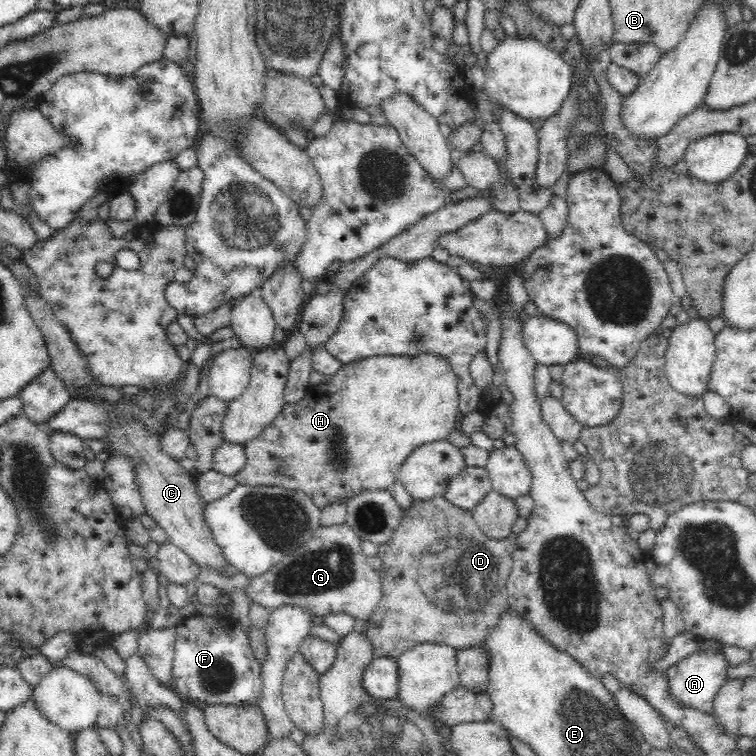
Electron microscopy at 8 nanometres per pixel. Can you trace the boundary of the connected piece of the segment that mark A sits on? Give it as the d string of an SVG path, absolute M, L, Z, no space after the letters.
M698 650L698 652L690 654L690 656L680 660L678 664L674 664L664 672L667 677L669 694L671 694L673 700L686 708L712 714L713 700L718 689L728 680L726 675L727 666L722 651L706 653Z

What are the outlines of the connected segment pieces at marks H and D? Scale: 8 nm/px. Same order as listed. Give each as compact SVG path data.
M430 353L416 357L381 355L343 364L336 374L324 378L324 383L316 386L309 385L304 398L292 404L285 403L284 408L273 422L266 426L257 438L244 444L246 462L233 477L237 480L237 484L242 485L278 486L286 490L299 490L306 496L309 496L311 501L316 506L319 506L320 509L332 504L332 502L338 502L340 498L352 498L356 494L360 494L362 490L388 490L389 486L392 486L394 482L399 480L401 466L415 448L438 440L445 440L450 433L458 429L458 384L459 380L456 377L456 373L448 365L448 361Z
M437 494L430 500L412 500L410 508L403 510L403 519L400 526L395 529L392 538L384 544L378 545L377 556L382 560L382 568L380 579L382 583L382 596L378 606L369 618L365 635L372 644L376 657L390 657L396 659L401 654L404 654L408 648L424 644L424 642L440 643L446 646L451 646L455 649L470 648L473 646L482 645L489 637L495 624L498 622L500 615L504 614L507 609L508 591L506 588L507 579L512 571L512 552L516 548L517 534L512 532L506 538L493 539L488 538L480 530L476 521L472 518L472 513L469 510L464 510L459 506L454 506L444 498L444 494Z

